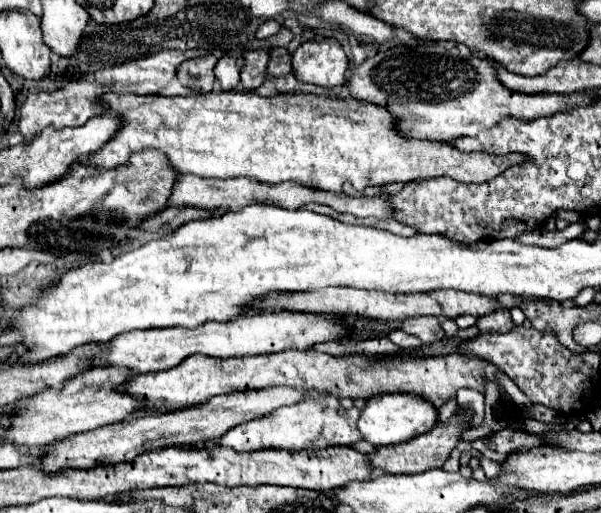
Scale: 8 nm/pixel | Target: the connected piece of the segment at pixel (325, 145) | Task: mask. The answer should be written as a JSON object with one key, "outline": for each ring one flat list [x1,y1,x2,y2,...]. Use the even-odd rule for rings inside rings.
{"outline":[[113,92,105,95,104,102,111,106,111,112,123,118,121,130,109,140,87,164,101,168,115,168,127,164,133,152,145,148,163,150,169,156,173,168,181,174,195,174,203,178,253,178,267,184,279,184,287,180,297,180,305,186,319,190,341,190,345,182,351,182,353,188,363,192,369,186,393,184,393,182,413,182,419,178,439,178,451,176,459,182,485,182,499,176,503,170,517,162,525,162,523,154,507,156,489,156,483,152,465,154,447,142,427,142,405,138,397,132,395,120,387,108,379,104,369,104,365,100,355,100,351,96,317,96,303,92,287,92,271,98,259,96,255,92,209,92,209,94,189,94,189,96,131,96]]}

